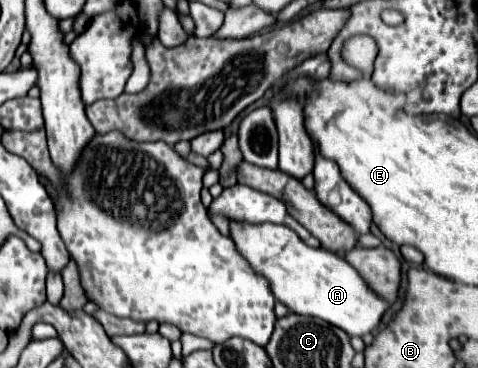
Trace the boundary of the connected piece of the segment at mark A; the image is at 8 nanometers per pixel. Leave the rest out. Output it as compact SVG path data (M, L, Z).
M229 222L229 236L235 248L249 266L267 278L275 298L289 308L289 312L315 316L333 326L339 326L349 336L363 336L373 332L389 304L367 288L363 278L335 252L323 248L309 248L291 228L281 224L243 224Z

